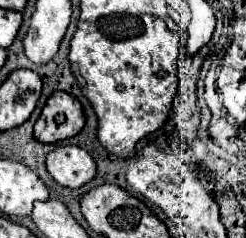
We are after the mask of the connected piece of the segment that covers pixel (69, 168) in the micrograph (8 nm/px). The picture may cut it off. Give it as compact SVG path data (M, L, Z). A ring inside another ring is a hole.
M58 146L46 156L50 176L66 188L80 188L96 176L96 162L78 146Z

